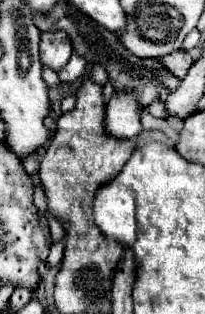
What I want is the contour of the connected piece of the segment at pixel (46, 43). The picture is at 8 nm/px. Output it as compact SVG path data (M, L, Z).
M42 32L40 42L40 60L44 66L52 68L54 72L62 70L72 56L72 46L68 34L62 32Z

